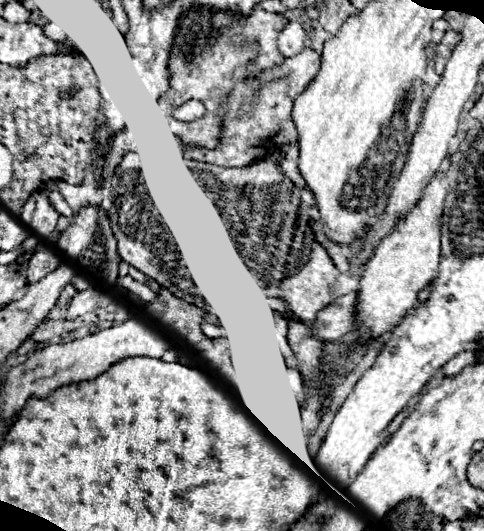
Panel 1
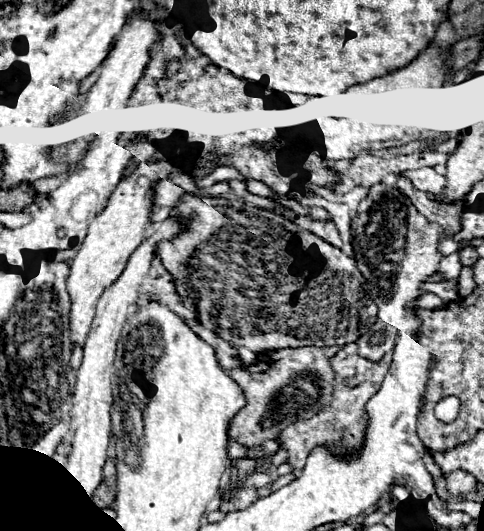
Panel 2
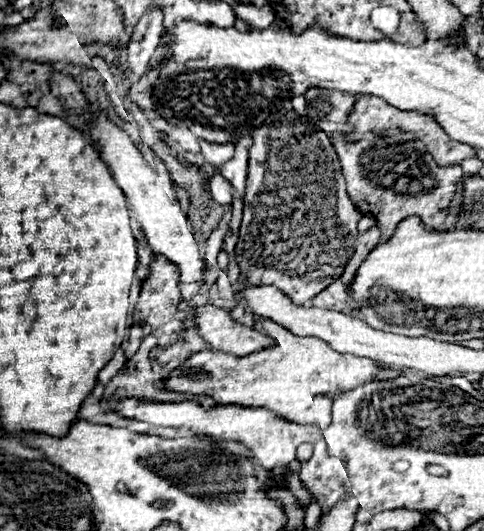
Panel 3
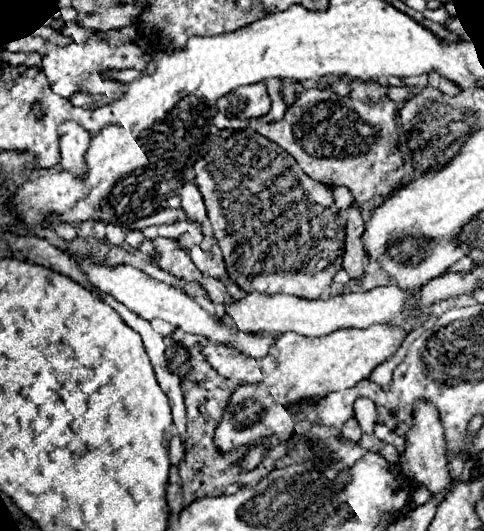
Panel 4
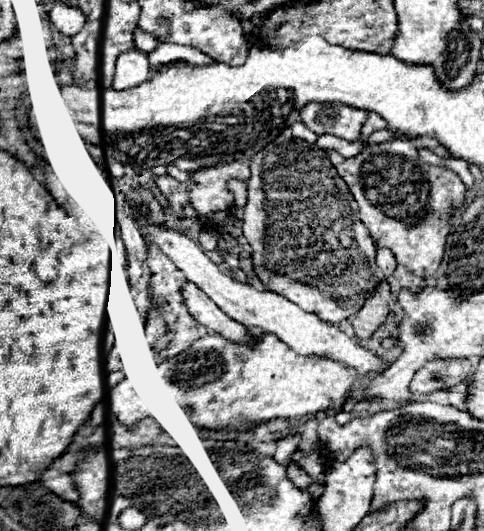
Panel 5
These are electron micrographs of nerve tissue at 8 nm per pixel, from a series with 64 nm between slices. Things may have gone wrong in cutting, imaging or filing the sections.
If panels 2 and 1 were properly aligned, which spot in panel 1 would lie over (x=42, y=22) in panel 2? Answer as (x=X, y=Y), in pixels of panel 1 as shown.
(x=421, y=498)

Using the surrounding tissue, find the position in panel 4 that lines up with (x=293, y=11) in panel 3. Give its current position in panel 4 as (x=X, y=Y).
(x=170, y=42)

